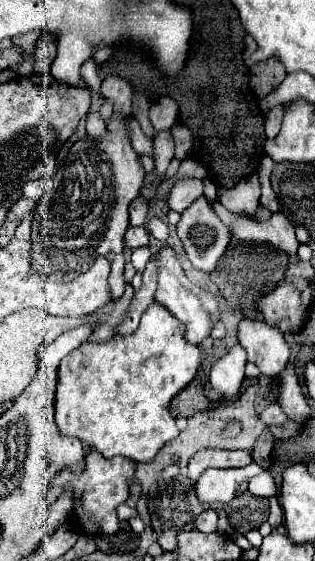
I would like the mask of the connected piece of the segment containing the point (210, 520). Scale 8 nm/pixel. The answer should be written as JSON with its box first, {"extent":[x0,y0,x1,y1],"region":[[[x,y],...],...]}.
{"extent":[196,509,218,533],"region":[[[206,509],[196,519],[196,529],[200,529],[202,533],[214,533],[216,531],[216,523],[218,523],[218,513],[214,509]]]}

